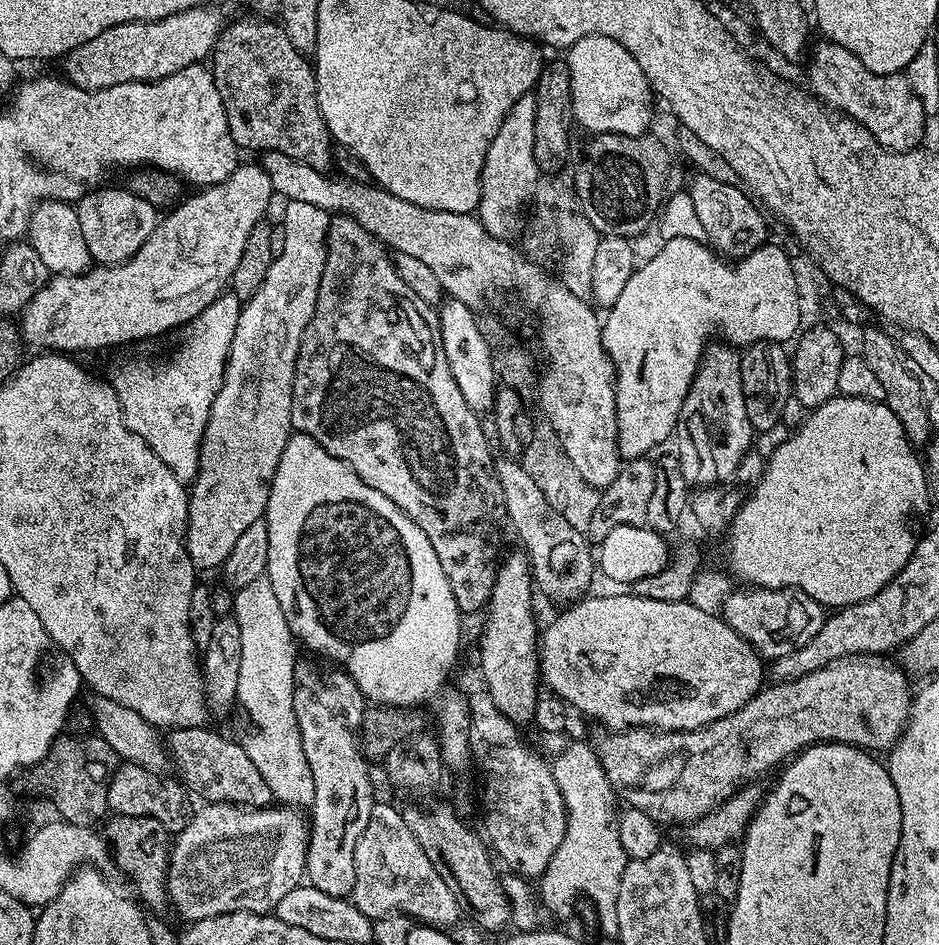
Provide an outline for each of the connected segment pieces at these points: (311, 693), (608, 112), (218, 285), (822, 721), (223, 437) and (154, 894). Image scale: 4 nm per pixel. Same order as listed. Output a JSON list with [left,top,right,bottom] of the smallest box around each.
[[294,664,374,897],[566,36,654,136],[19,163,274,354],[594,652,910,826],[184,201,329,570],[106,815,170,912]]

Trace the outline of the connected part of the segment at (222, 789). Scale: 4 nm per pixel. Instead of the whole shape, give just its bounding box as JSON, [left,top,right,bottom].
[166,726,273,808]

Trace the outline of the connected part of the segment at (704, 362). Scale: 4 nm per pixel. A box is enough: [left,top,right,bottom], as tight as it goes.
[674,342,754,485]

